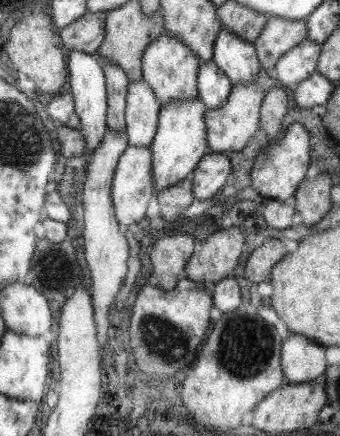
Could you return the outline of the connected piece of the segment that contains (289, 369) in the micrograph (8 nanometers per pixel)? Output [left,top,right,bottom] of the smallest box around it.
[280,333,323,385]

